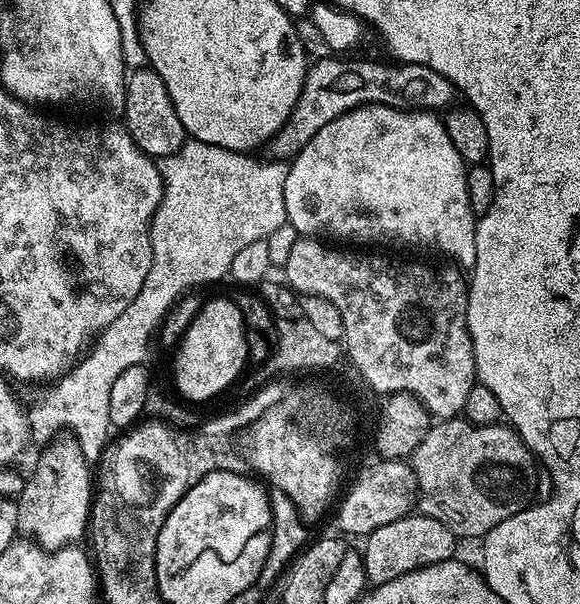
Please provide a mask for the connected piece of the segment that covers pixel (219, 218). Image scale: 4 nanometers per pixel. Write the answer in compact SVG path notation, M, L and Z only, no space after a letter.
M188 138L183 147L177 149L177 153L158 160L159 172L163 178L163 196L155 216L151 218L153 261L149 265L149 277L145 277L145 285L141 285L141 293L133 297L129 309L125 309L125 313L117 317L117 321L100 331L86 354L70 371L58 376L48 386L52 387L40 397L39 404L30 408L31 434L36 440L39 438L42 441L51 441L60 433L67 432L73 436L88 461L99 461L109 444L107 434L112 434L113 431L109 417L111 390L115 388L115 382L121 377L121 373L125 373L125 369L140 366L144 362L143 358L151 347L151 338L154 337L159 322L166 317L167 310L190 287L215 283L223 278L226 280L233 259L241 249L255 241L270 240L274 231L285 227L285 177L288 164L283 161L258 163L255 157L244 158L247 159L244 163L235 163L224 173L223 184L215 191L215 155L217 156L217 149L213 145Z

